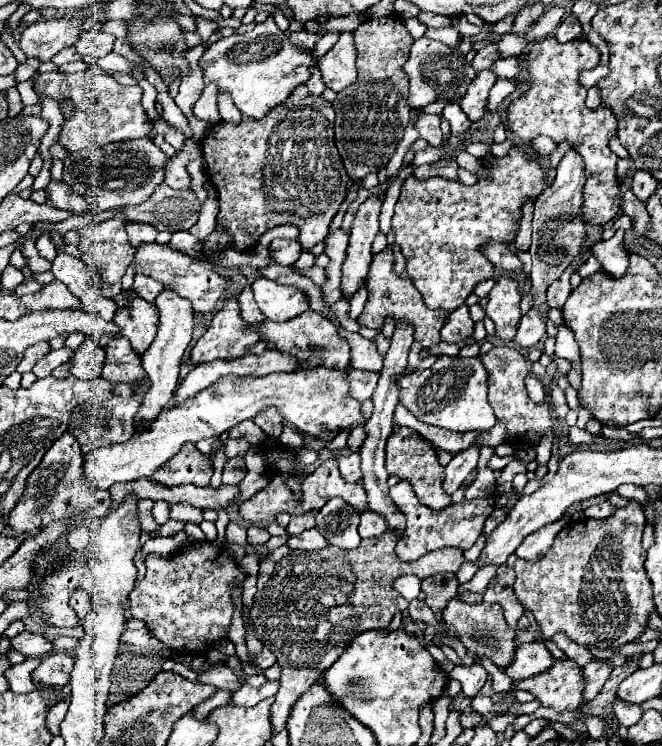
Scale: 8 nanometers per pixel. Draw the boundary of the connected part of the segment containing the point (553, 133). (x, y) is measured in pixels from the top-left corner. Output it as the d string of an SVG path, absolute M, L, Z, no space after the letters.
M546 37L532 45L532 51L524 59L524 67L530 73L530 89L522 99L512 101L508 109L508 129L514 139L534 139L548 135L556 143L570 141L580 151L586 163L584 185L584 219L592 225L606 225L620 215L620 183L616 177L618 157L610 151L608 141L616 135L616 117L606 107L592 111L586 107L586 89L578 83L578 75L584 69L592 69L600 63L600 51L586 39L574 39L558 43L554 37Z

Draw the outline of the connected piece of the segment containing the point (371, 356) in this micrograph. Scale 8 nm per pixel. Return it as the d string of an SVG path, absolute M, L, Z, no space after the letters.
M338 327L340 335L350 343L352 349L352 367L354 369L364 369L364 371L382 371L382 361L384 357L376 351L376 345L368 339L364 339L358 333L348 333L346 329Z

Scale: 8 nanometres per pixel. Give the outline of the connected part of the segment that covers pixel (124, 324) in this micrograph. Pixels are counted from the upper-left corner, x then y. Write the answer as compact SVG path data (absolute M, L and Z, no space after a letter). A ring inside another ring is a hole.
M132 299L132 307L128 311L116 311L116 325L122 329L122 337L126 337L132 349L138 355L144 355L158 331L158 311L154 305L144 299Z

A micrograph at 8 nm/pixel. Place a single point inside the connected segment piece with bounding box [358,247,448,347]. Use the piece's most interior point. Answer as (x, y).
(391, 294)

